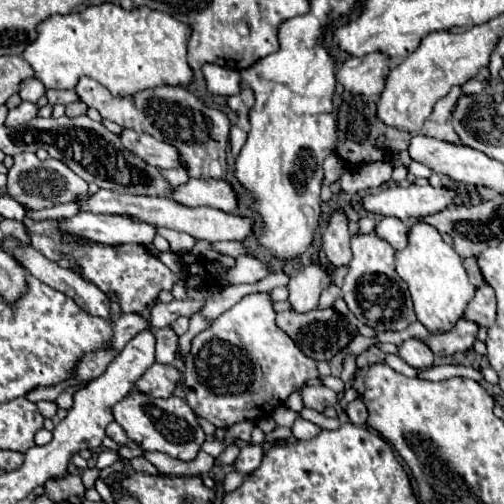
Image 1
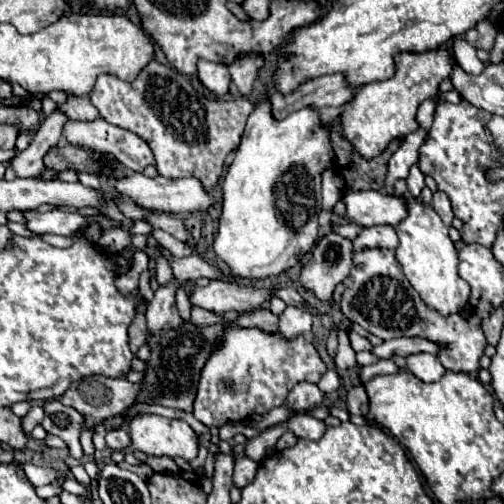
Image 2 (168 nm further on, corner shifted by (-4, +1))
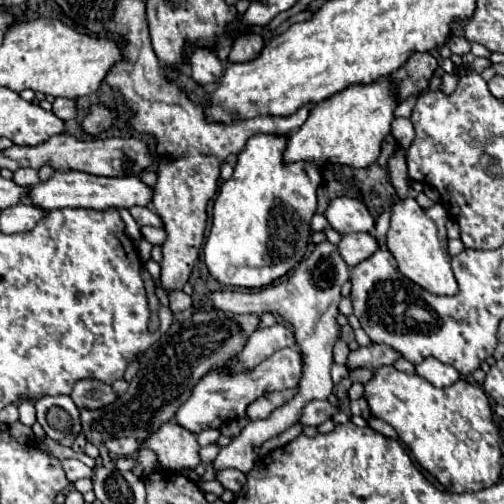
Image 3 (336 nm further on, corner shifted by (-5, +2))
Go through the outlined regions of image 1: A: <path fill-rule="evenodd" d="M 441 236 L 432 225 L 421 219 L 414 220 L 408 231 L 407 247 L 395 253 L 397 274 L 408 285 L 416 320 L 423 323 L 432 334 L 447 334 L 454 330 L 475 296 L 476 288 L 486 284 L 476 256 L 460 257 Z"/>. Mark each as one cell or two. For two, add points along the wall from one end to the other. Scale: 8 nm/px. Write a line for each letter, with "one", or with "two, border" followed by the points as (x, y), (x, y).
A: two, border (462, 258), (461, 264), (468, 280), (476, 287)

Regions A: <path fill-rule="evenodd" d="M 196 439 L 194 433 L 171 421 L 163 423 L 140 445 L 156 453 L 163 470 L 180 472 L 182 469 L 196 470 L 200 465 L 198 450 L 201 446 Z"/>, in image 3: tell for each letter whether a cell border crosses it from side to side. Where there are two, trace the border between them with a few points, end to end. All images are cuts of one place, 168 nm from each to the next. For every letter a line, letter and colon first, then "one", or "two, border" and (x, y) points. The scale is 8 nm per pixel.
A: one

